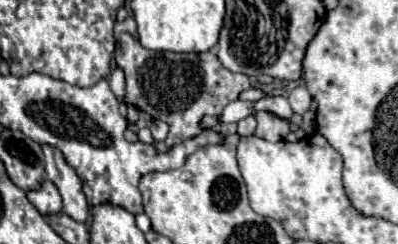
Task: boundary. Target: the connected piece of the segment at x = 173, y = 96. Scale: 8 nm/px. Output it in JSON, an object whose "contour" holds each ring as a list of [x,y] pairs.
{"contour":[[[133,18],[115,24],[115,64],[125,72],[125,104],[133,104],[139,110],[151,114],[157,120],[169,124],[167,146],[189,140],[201,132],[199,120],[205,114],[217,116],[221,110],[237,100],[241,90],[251,88],[245,74],[225,70],[213,50],[207,52],[161,52],[147,50],[139,42],[137,24]]]}

